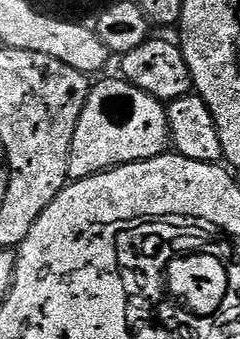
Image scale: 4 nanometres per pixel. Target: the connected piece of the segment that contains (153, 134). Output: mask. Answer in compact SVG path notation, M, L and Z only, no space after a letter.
M122 77L93 82L88 88L86 105L74 129L72 152L68 154L68 177L75 181L108 171L122 163L137 163L165 154L170 147L168 113L159 99L142 93Z

